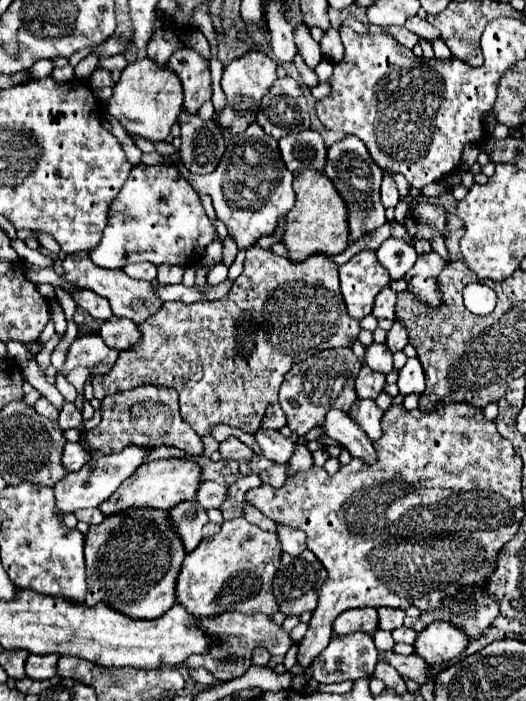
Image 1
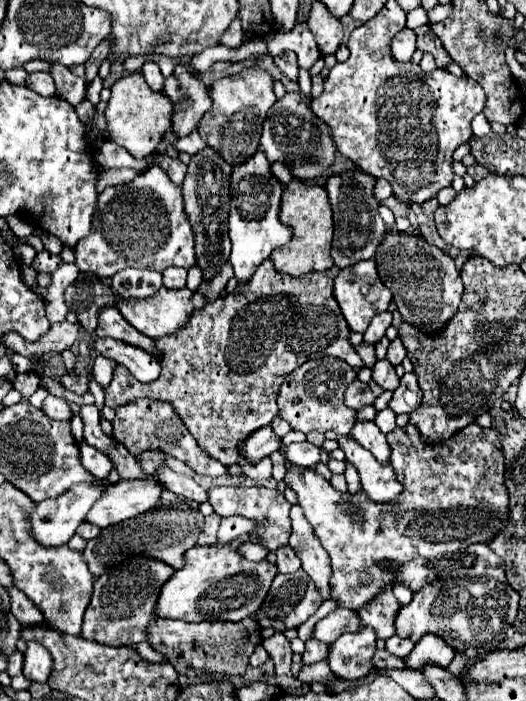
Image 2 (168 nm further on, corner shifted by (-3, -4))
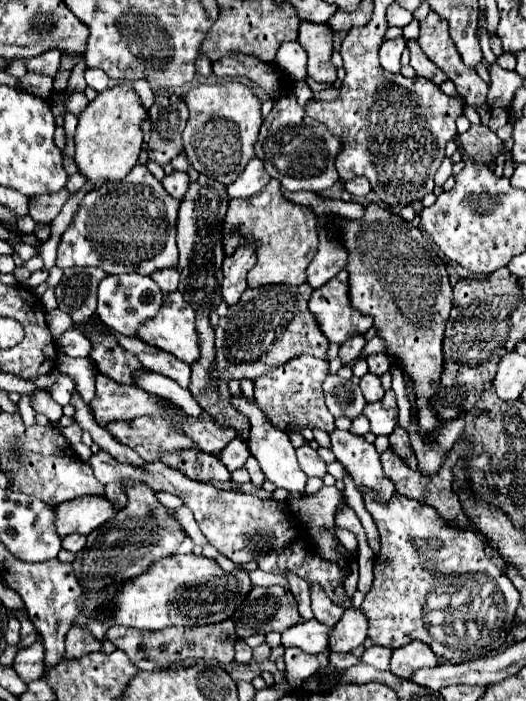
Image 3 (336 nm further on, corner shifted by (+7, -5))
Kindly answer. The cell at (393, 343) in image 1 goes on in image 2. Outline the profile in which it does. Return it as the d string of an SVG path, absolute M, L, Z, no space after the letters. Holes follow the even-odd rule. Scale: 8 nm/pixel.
M396 338L396 340L390 342L390 346L388 346L386 360L388 360L392 366L398 366L398 364L402 364L404 358L406 358L406 350L402 348L402 342Z

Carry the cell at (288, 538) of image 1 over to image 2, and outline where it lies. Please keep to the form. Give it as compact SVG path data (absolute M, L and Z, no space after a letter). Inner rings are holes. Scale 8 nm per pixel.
M295 504L290 509L292 524L292 536L290 536L290 546L302 560L302 568L306 574L312 578L316 584L316 590L320 592L322 600L330 600L330 556L322 548L320 540L316 538L310 522L304 518L303 510Z

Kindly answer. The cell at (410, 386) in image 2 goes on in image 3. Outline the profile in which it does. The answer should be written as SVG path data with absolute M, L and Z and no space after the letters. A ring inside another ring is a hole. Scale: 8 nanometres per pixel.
M392 389L386 391L384 399L368 403L364 415L370 419L370 431L376 435L390 435L398 423L398 405Z

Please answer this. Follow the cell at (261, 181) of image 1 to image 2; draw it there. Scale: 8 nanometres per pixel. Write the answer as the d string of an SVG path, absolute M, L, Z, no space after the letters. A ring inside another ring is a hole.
M262 152L252 156L246 164L232 170L230 188L230 240L232 254L230 264L234 268L234 278L238 284L246 284L256 268L272 254L272 250L284 246L290 240L290 228L278 220L278 204L282 196L282 184L270 176L270 162Z

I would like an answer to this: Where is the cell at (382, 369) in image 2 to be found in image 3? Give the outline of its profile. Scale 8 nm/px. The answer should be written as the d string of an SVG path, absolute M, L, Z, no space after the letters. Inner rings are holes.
M366 373L360 379L360 389L362 389L362 393L364 393L368 403L380 401L380 397L384 397L384 387L380 383L380 377L376 377L374 373Z

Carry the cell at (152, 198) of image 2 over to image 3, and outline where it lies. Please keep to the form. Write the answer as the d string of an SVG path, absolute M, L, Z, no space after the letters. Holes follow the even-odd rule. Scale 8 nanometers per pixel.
M136 165L124 179L104 183L82 199L72 221L74 231L66 229L60 239L56 265L60 269L98 267L108 275L152 275L158 269L176 267L178 203L174 197L168 197L146 165Z

